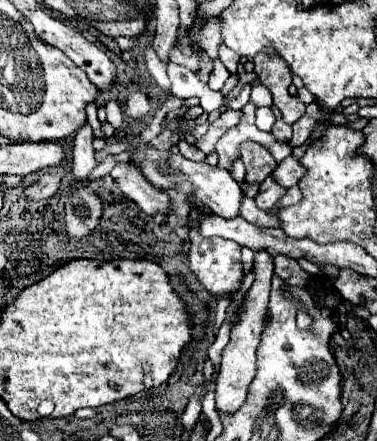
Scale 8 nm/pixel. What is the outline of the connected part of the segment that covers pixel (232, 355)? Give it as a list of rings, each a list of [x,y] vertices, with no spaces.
[[[257,252],[255,254],[255,266],[253,272],[257,274],[253,286],[249,288],[245,296],[245,310],[241,312],[241,322],[233,326],[231,330],[231,340],[223,350],[223,360],[217,372],[217,390],[215,390],[215,408],[219,414],[235,414],[241,404],[245,402],[247,388],[251,380],[255,378],[257,366],[255,366],[255,350],[261,342],[261,332],[263,332],[263,314],[269,302],[269,290],[271,290],[271,276],[273,276],[273,258],[269,254]]]

